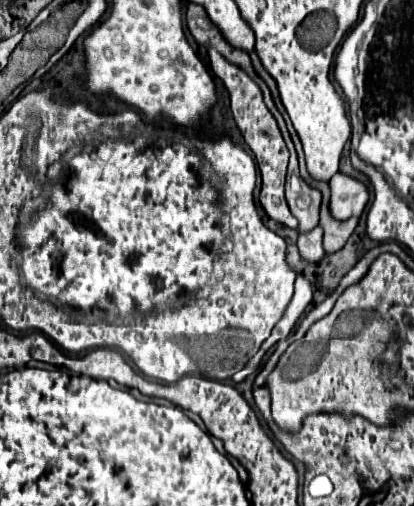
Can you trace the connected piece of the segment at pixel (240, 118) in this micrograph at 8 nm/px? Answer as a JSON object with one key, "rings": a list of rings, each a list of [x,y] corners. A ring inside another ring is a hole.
{"rings":[[[210,49],[208,51],[210,55],[210,67],[214,71],[216,77],[220,77],[230,93],[230,109],[232,109],[232,115],[234,115],[234,121],[246,141],[246,145],[250,147],[250,151],[254,153],[256,157],[256,165],[260,169],[260,175],[262,175],[262,189],[260,189],[260,205],[262,209],[266,211],[266,215],[290,229],[296,229],[298,227],[298,221],[296,217],[290,213],[288,209],[288,203],[284,199],[284,179],[286,179],[286,167],[288,167],[288,149],[286,149],[286,143],[282,139],[282,133],[276,125],[276,119],[272,117],[272,113],[268,111],[268,107],[264,105],[262,101],[262,91],[260,87],[236,65],[228,63],[216,49]]]}

